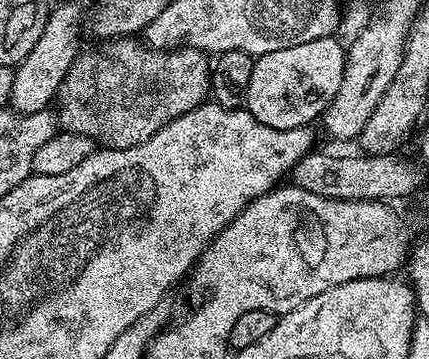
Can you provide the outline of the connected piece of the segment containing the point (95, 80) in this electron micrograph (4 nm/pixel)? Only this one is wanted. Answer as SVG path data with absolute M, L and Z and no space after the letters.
M132 36L113 38L105 41L103 46L104 54L100 50L81 53L70 72L66 72L66 80L62 80L54 99L60 130L78 132L104 148L111 148L115 142L137 146L150 140L154 132L178 116L198 108L209 97L213 71L209 55L203 50L192 46L153 48Z

